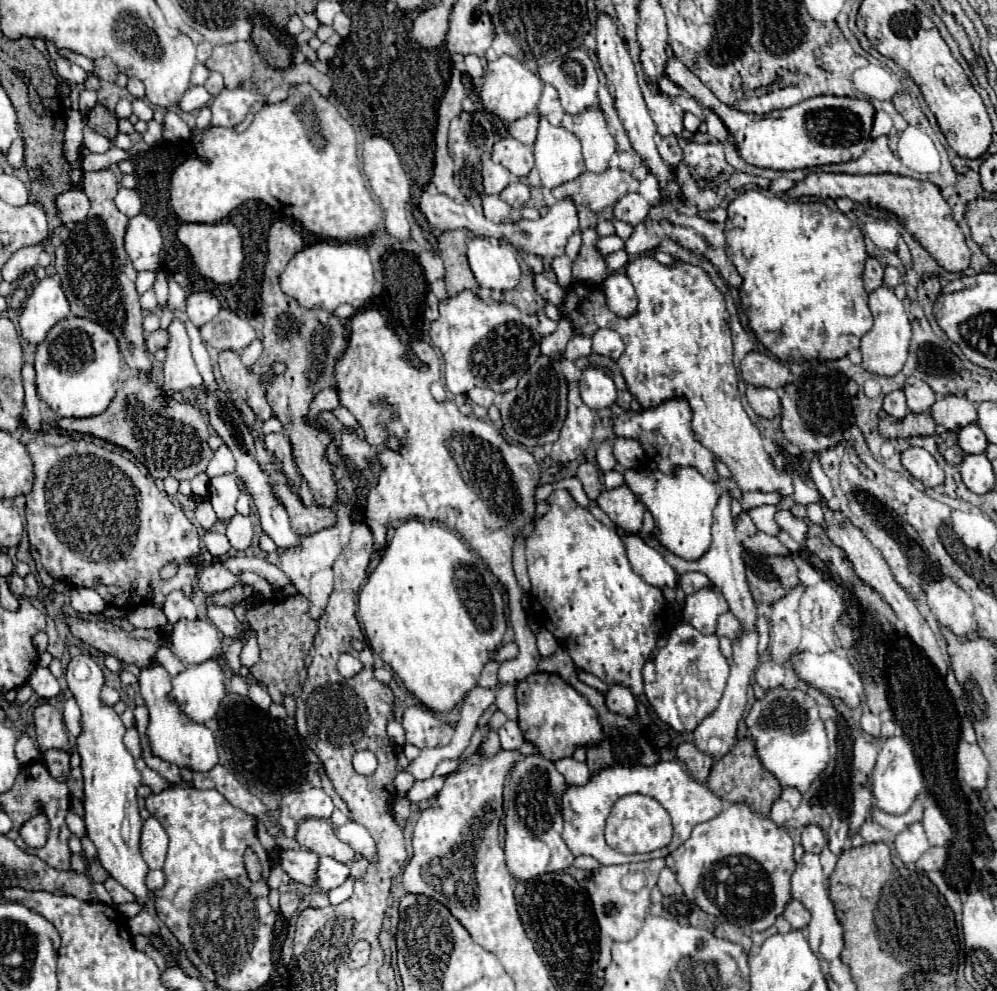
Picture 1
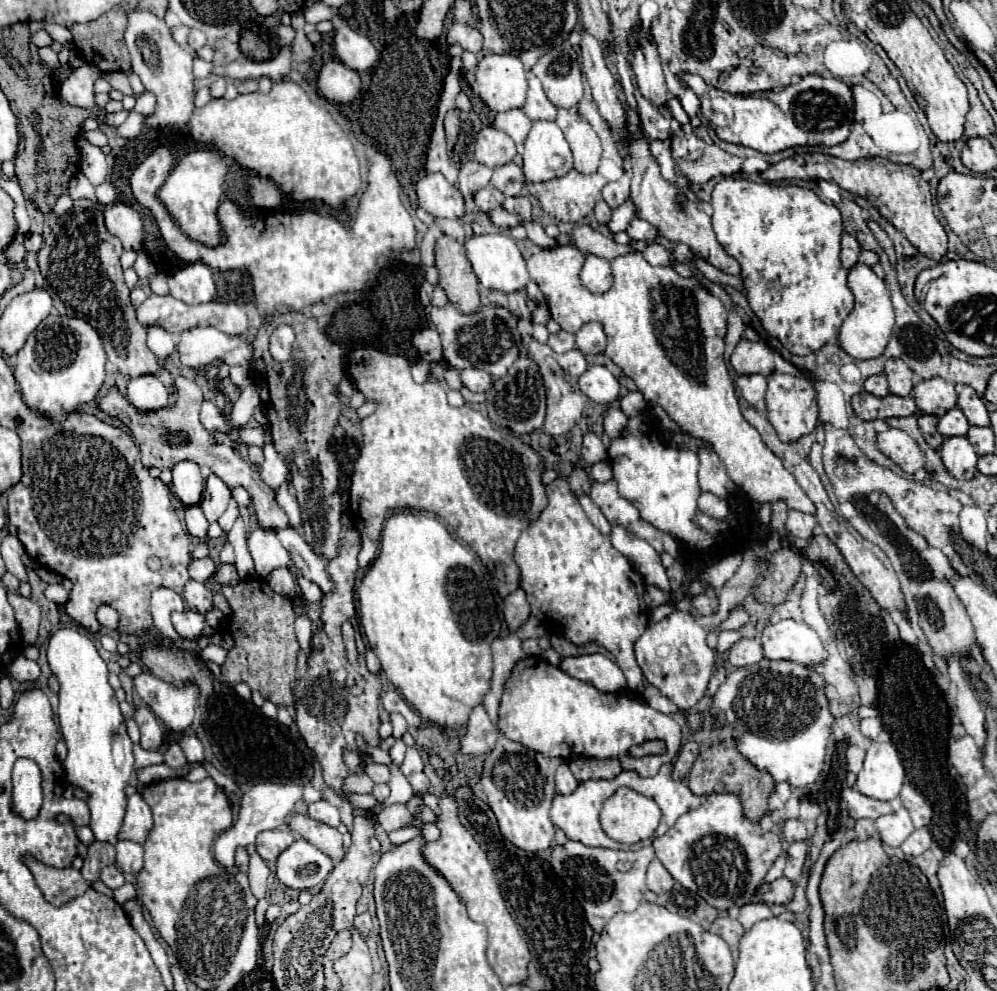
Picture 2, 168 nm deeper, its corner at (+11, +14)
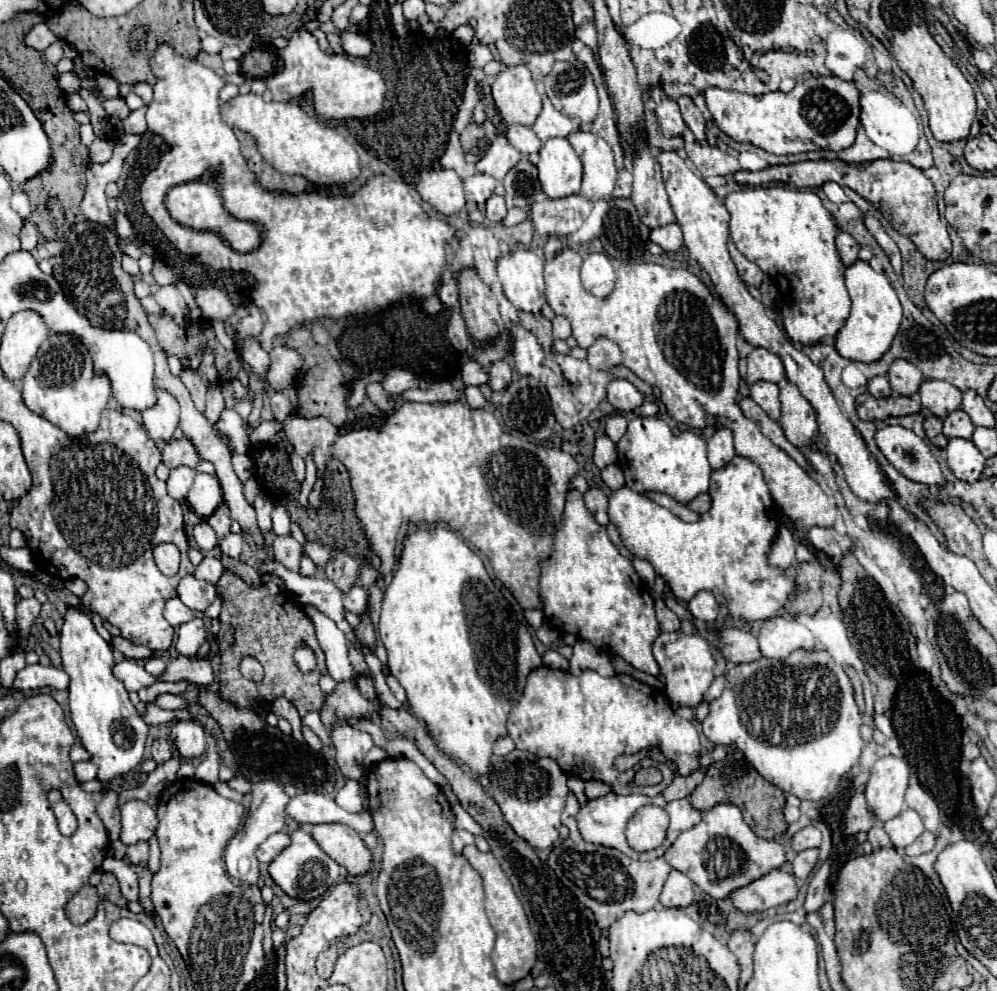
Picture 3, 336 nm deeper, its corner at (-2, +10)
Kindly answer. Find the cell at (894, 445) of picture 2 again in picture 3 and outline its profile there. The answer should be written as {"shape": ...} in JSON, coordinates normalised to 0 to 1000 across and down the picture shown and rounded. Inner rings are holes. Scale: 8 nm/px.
{"shape":[[[889,430],[879,436],[879,448],[889,464],[909,482],[929,490],[945,490],[947,480],[929,446],[905,430]]]}

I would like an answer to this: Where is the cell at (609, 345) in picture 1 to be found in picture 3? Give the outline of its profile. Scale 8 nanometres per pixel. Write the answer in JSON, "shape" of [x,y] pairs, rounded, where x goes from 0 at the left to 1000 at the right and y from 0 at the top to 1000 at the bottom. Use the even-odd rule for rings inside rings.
{"shape":[[[600,341],[592,351],[590,351],[590,361],[594,371],[600,373],[612,373],[614,369],[622,367],[622,351],[618,345],[612,345],[610,341]]]}

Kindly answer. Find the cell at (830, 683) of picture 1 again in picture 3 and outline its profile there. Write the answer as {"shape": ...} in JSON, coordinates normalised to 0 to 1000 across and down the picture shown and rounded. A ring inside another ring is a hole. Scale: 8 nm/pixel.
{"shape":[[[784,622],[766,628],[760,648],[766,664],[790,664],[796,656],[818,654],[818,644],[806,630]]]}

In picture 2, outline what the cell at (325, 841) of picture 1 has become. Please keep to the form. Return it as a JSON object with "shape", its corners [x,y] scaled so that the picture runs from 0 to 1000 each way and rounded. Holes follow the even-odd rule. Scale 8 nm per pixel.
{"shape":[[[306,821],[292,823],[290,836],[298,840],[302,846],[306,846],[308,850],[312,850],[316,856],[320,856],[324,862],[328,862],[334,870],[340,870],[346,866],[344,844],[338,840],[338,836],[318,829]]]}

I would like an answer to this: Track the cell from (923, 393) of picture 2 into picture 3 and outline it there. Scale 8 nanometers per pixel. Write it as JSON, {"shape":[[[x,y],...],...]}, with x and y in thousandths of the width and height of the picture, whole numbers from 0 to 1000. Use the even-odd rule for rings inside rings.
{"shape":[[[929,383],[921,398],[925,412],[931,412],[941,422],[949,422],[965,410],[965,396],[949,383]]]}

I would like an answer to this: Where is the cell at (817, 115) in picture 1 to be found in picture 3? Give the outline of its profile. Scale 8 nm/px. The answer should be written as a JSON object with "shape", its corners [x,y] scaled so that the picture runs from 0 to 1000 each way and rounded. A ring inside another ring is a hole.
{"shape":[[[814,77],[814,79],[806,81],[806,83],[798,83],[798,87],[796,87],[790,95],[786,95],[786,93],[770,93],[770,95],[766,95],[766,99],[764,99],[764,97],[742,95],[742,93],[728,93],[728,91],[722,91],[722,89],[710,89],[710,91],[706,93],[706,99],[708,99],[708,107],[710,107],[710,111],[712,111],[712,115],[714,115],[716,123],[718,123],[718,127],[720,127],[726,135],[730,135],[730,137],[732,137],[734,141],[738,141],[738,143],[752,143],[752,145],[756,145],[756,147],[760,147],[760,149],[772,153],[772,155],[802,155],[802,153],[828,151],[828,149],[841,153],[841,151],[847,151],[847,149],[851,149],[851,147],[857,145],[859,131],[861,131],[861,127],[863,127],[863,93],[859,91],[859,87],[857,87],[855,83],[847,83],[847,81],[843,81],[841,77]]]}

